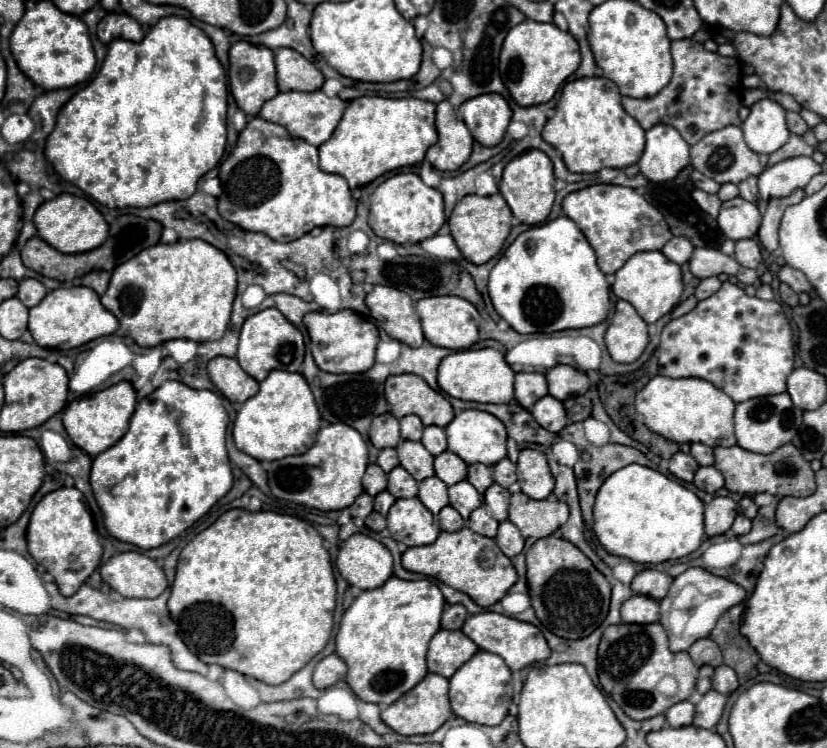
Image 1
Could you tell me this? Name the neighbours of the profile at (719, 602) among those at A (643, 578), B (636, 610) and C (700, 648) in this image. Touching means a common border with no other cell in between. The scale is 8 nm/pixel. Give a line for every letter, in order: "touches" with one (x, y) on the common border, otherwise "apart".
A: touches (668, 589)
B: touches (659, 611)
C: touches (696, 641)

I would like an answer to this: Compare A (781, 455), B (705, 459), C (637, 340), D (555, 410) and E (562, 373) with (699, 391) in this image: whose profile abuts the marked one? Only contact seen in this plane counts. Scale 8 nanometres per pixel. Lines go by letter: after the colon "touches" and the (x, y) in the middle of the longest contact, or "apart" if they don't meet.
A: touches (724, 446)
B: touches (702, 443)
C: apart
D: apart
E: apart

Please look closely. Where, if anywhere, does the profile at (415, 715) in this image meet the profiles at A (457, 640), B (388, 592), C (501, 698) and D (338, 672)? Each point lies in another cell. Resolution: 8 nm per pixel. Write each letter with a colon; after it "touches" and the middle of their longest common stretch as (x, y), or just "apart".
A: touches (438, 674)
B: touches (406, 691)
C: touches (449, 697)
D: apart

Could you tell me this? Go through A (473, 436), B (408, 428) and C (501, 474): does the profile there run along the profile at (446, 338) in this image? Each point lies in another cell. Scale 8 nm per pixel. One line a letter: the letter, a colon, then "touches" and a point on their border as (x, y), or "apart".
A: apart
B: apart
C: apart

